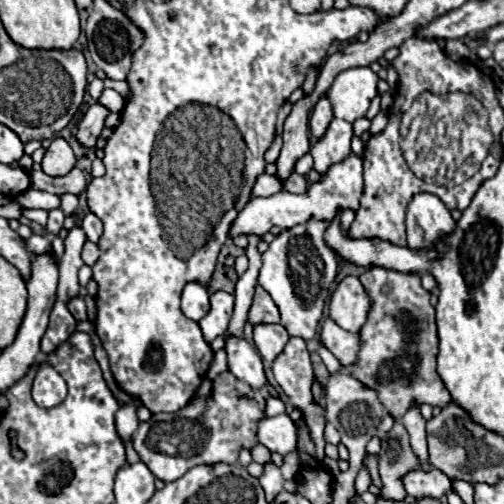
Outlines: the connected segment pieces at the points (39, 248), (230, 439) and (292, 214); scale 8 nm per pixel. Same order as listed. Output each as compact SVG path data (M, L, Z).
M33 234L29 239L25 241L26 248L30 253L40 254L50 251L56 259L58 259L58 265L60 263L60 258L55 254L52 248L52 241L56 236L53 234L48 235L35 235Z
M230 371L218 375L214 379L214 393L210 399L196 395L184 409L176 413L158 413L152 415L150 421L140 423L134 433L134 449L148 469L166 483L176 481L184 471L200 463L224 461L234 465L242 447L252 449L258 443L256 423L264 417L262 403L250 403L250 399L238 399L238 395L254 395L254 399L262 399L260 391L242 387Z
M354 153L350 155L350 159L344 159L342 163L336 163L334 167L330 167L320 181L310 183L308 191L302 195L292 195L288 191L280 191L272 197L256 197L252 199L240 213L238 219L234 221L234 227L230 229L230 237L236 237L240 233L244 235L264 235L270 231L270 227L278 225L282 229L290 229L296 227L300 223L310 221L310 217L318 219L318 221L332 221L340 211L352 209L358 211L360 209L360 197L364 193L364 177L362 177L362 159L356 157Z

